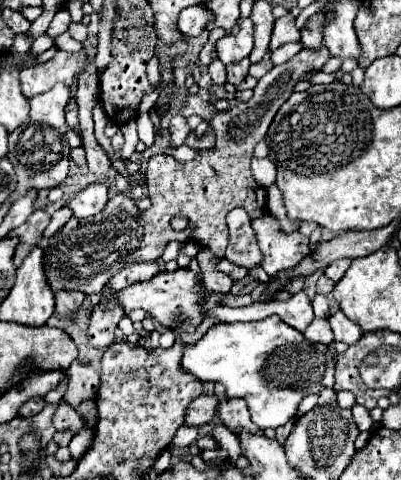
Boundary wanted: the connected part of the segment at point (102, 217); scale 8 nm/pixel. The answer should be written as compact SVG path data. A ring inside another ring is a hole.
M326 45L318 51L300 51L288 63L276 65L268 75L264 75L256 89L254 97L246 103L232 99L228 111L220 111L212 117L210 127L216 129L216 147L212 151L200 151L194 161L180 165L174 157L154 155L148 161L146 169L146 187L152 205L146 211L140 211L136 203L118 193L112 197L104 211L92 215L88 219L72 217L54 237L42 239L40 249L44 251L44 273L52 291L82 291L84 295L100 293L102 287L116 275L120 269L132 263L148 263L158 261L168 241L196 241L200 247L208 247L216 253L218 259L224 257L224 249L228 247L228 227L226 215L234 207L244 207L254 213L254 217L266 215L266 189L254 181L250 173L250 159L254 155L254 147L264 139L278 107L290 97L294 85L302 75L322 69L322 65L330 59ZM174 215L188 219L186 231L174 231L170 227L170 219Z

